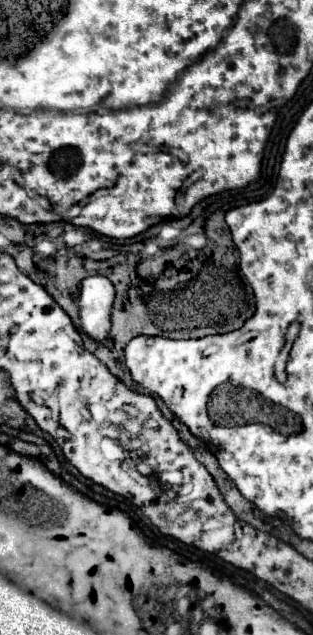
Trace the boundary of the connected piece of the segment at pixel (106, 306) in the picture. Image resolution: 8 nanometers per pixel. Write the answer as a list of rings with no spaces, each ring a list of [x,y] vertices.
[[[104,275],[86,277],[78,301],[81,329],[95,341],[103,341],[107,328],[111,328],[110,315],[116,289]]]

